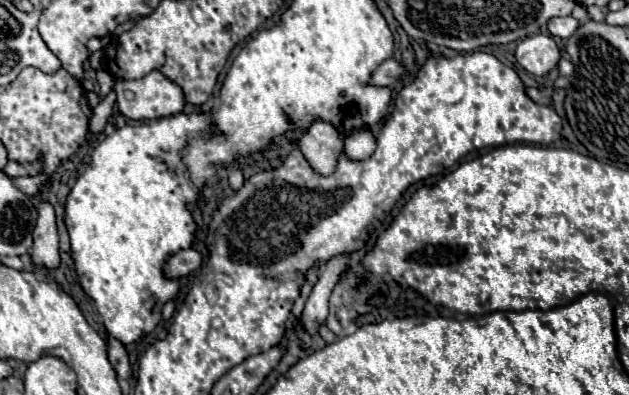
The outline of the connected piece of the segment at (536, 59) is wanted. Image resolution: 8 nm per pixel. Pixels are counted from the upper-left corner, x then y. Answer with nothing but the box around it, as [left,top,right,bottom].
[516,34,560,75]

